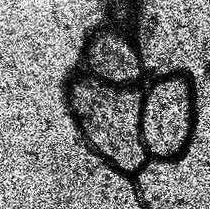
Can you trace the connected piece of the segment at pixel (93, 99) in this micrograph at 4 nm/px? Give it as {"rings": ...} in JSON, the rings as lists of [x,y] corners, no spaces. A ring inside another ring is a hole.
{"rings":[[[78,81],[69,95],[69,104],[73,107],[81,131],[93,149],[99,151],[116,170],[130,176],[136,175],[147,161],[147,151],[141,139],[142,95],[136,94],[138,91],[133,88],[88,81]]]}

